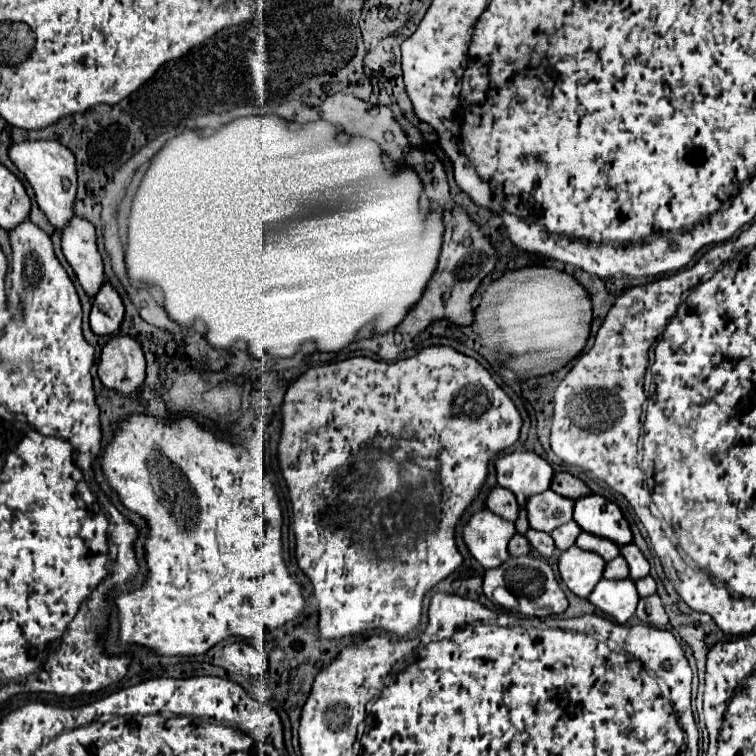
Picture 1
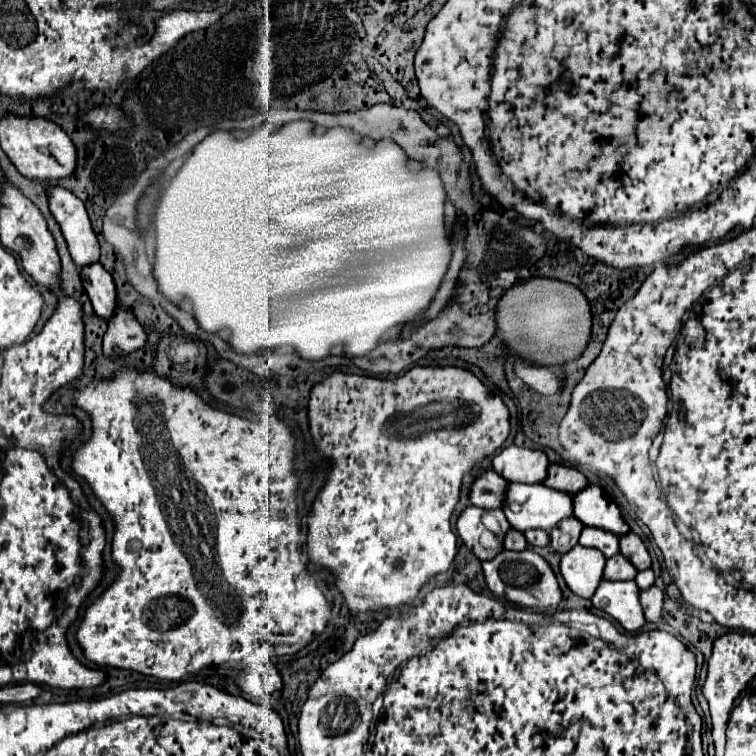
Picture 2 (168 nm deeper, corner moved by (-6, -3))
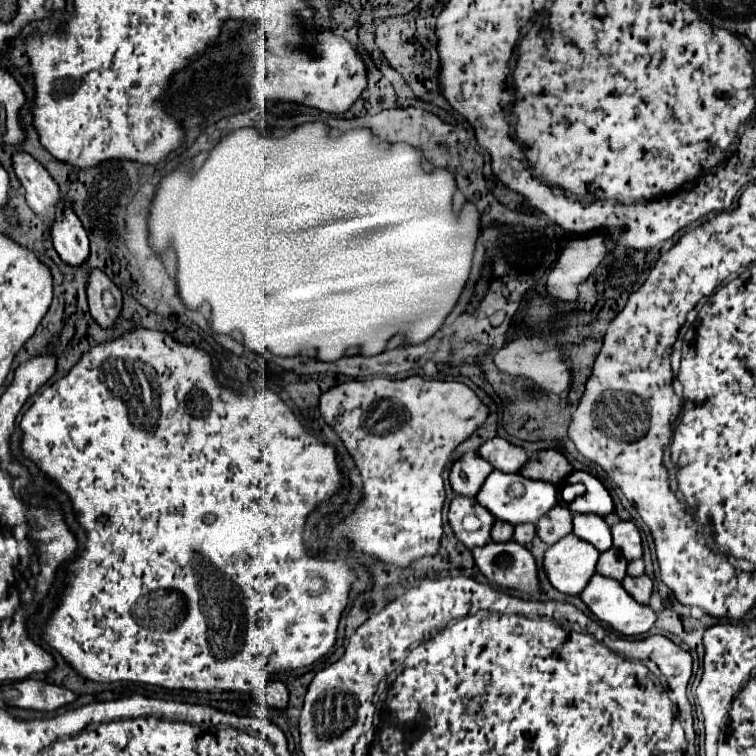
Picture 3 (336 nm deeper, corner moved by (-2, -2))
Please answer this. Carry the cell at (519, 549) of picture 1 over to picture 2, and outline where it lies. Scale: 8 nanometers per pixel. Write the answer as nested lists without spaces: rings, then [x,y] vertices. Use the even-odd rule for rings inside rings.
[[[509,529],[507,537],[505,537],[505,549],[511,549],[511,551],[521,551],[527,547],[527,541],[525,541],[525,535],[519,533],[517,529]]]

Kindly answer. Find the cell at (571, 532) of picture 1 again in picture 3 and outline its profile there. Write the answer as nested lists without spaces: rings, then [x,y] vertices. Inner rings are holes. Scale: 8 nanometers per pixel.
[[[553,506],[551,514],[537,522],[537,536],[547,546],[553,546],[555,542],[571,534],[571,522],[573,522],[571,510],[567,510],[565,506]]]

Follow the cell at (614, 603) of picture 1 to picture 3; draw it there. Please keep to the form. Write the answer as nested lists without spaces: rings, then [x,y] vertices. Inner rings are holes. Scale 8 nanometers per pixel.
[[[595,574],[591,578],[591,582],[585,586],[585,590],[579,594],[581,600],[589,606],[589,610],[603,622],[607,622],[609,626],[613,626],[619,634],[623,636],[637,636],[637,634],[645,634],[653,622],[655,622],[655,612],[649,606],[643,606],[639,602],[635,602],[631,598],[631,594],[623,588],[623,584],[619,580],[613,578],[603,578],[601,574]]]

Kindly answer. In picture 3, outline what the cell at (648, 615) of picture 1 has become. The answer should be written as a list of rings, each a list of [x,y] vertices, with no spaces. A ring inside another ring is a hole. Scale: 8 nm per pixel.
[[[639,576],[639,578],[623,578],[621,582],[625,586],[625,590],[641,604],[649,604],[649,598],[651,598],[651,592],[653,592],[653,582],[647,578],[647,576]]]

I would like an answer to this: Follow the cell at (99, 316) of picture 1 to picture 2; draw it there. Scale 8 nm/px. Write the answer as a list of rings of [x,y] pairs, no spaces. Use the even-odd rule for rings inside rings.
[[[91,263],[81,271],[85,293],[95,309],[95,313],[103,319],[109,319],[115,313],[115,283],[113,277],[103,269],[101,263]]]

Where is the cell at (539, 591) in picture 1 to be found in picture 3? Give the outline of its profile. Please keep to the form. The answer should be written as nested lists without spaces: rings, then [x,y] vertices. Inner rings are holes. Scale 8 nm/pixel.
[[[515,540],[505,544],[489,542],[487,546],[475,548],[473,556],[475,564],[491,584],[521,590],[521,594],[527,596],[533,596],[541,590],[535,558]]]

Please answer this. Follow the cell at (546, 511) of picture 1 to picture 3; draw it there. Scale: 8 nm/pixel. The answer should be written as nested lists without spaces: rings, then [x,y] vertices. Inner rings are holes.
[[[493,470],[475,498],[491,514],[495,514],[495,518],[517,526],[525,522],[535,524],[539,518],[543,518],[557,504],[559,490],[549,482],[535,482],[531,478],[523,478],[521,474],[503,474],[499,470]]]

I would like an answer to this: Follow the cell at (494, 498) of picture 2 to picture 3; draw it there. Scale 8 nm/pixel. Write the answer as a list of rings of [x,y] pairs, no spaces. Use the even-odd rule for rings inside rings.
[[[469,452],[453,464],[451,476],[449,476],[451,488],[455,490],[455,494],[461,494],[461,496],[477,496],[485,478],[491,474],[491,470],[493,468],[489,462],[479,458],[479,454]]]

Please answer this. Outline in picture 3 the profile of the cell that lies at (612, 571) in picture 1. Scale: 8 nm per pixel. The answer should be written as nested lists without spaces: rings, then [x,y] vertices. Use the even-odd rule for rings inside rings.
[[[611,548],[601,554],[601,558],[597,562],[597,572],[601,576],[613,578],[613,580],[623,580],[627,574],[627,560],[619,554],[619,550]]]

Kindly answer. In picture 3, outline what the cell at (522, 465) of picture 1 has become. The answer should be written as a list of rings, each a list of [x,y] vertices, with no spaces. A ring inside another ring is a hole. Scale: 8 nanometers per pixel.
[[[499,436],[493,440],[487,440],[479,448],[479,456],[485,458],[493,468],[505,474],[517,474],[529,462],[529,456],[521,446],[515,446]]]

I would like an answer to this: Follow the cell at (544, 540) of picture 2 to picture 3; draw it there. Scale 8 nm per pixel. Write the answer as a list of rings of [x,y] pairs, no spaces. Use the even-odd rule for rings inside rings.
[[[535,524],[515,526],[515,536],[513,536],[515,542],[519,542],[519,544],[529,544],[535,536],[537,536],[537,528],[535,528]]]

